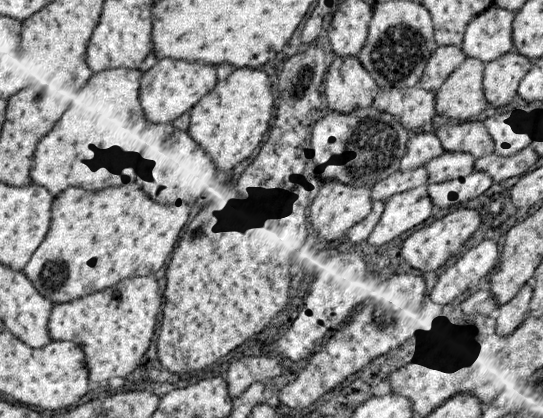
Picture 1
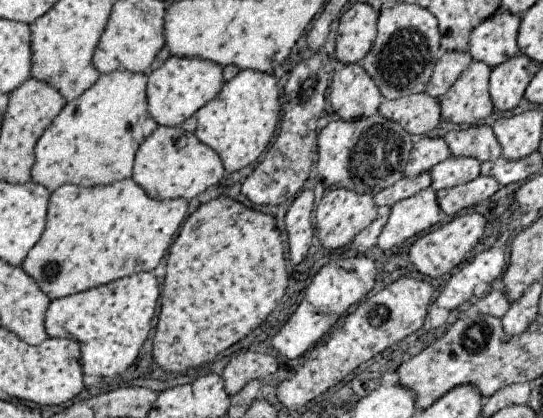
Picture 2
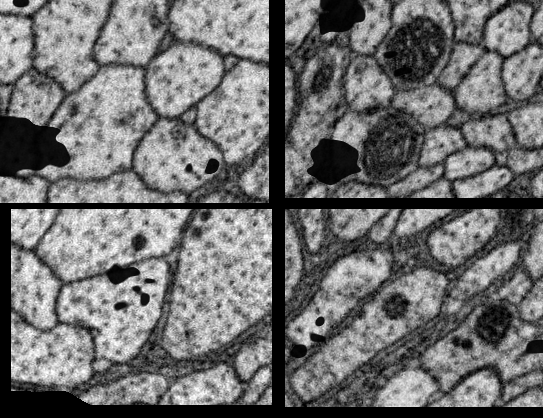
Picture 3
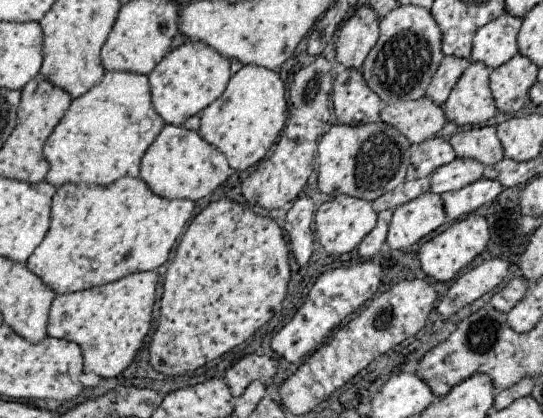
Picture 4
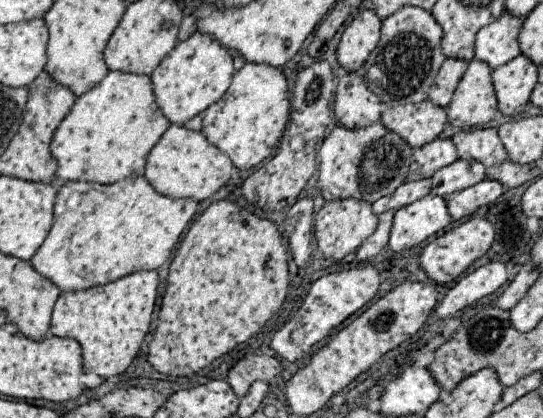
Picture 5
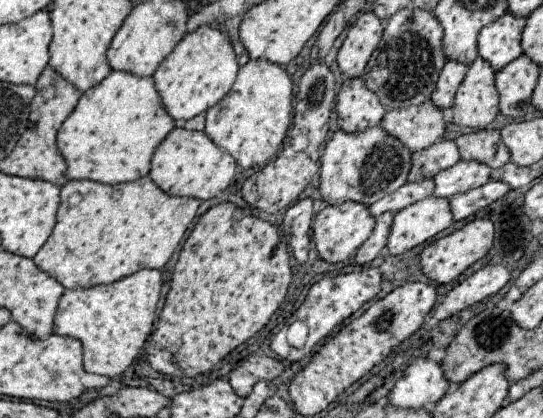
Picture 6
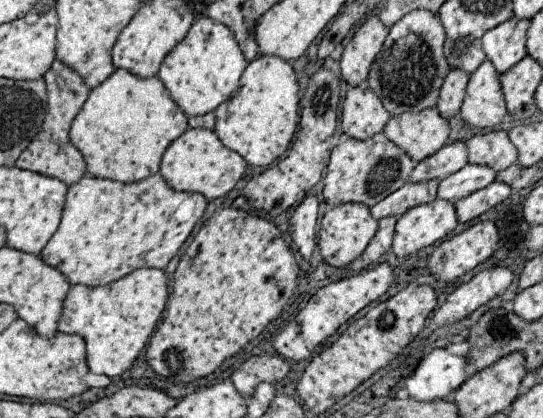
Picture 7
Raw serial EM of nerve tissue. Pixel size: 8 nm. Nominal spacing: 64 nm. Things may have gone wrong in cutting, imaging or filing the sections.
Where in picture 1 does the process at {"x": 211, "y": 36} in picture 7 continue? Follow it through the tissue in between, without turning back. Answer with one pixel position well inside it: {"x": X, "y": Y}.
{"x": 169, "y": 90}

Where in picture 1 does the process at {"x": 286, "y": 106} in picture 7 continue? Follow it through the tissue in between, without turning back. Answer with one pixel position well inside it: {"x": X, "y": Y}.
{"x": 229, "y": 124}

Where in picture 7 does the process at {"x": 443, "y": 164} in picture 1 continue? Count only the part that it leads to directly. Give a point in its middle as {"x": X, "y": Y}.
{"x": 472, "y": 177}

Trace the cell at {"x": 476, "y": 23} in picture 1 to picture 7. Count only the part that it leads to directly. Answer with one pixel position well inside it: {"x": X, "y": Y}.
{"x": 505, "y": 46}

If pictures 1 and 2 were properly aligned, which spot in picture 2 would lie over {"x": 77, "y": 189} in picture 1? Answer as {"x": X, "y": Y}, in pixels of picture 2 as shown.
{"x": 72, "y": 186}

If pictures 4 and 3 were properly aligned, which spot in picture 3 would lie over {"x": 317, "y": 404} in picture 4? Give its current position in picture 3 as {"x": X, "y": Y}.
{"x": 330, "y": 393}

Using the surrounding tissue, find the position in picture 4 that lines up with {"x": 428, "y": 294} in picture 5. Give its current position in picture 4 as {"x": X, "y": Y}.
{"x": 428, "y": 294}

